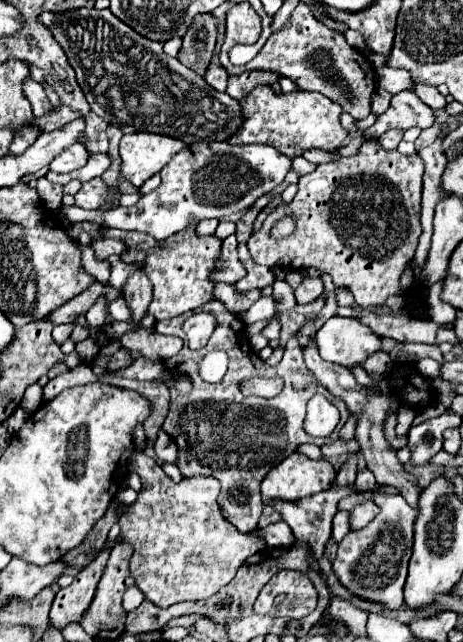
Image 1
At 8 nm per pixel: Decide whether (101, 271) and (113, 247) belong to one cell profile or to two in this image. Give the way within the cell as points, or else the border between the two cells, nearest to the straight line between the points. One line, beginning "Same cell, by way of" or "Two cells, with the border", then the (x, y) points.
Two cells, with the border (92, 245), (94, 248), (96, 259), (108, 260)

